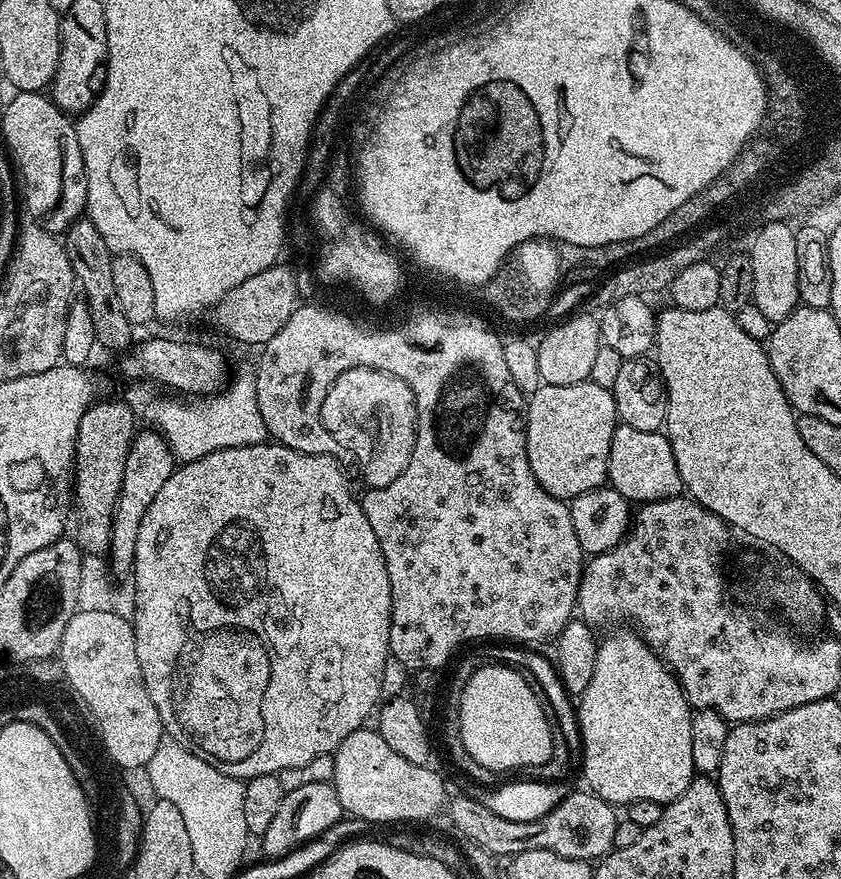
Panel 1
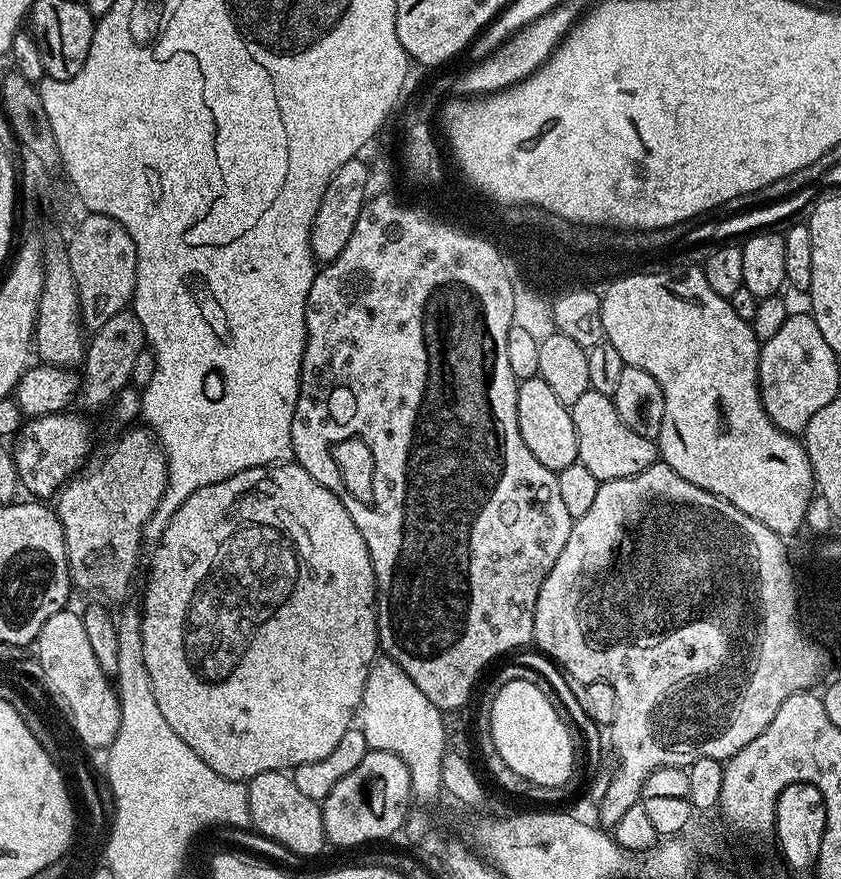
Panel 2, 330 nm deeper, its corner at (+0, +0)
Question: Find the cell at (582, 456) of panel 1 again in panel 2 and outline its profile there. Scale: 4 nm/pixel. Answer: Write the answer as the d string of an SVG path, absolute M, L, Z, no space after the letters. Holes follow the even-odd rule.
M539 376L519 381L516 390L518 406L518 430L522 434L522 442L530 449L530 454L542 462L552 472L566 470L566 466L577 463L578 434L572 421L569 408L558 402L558 397L542 382Z

